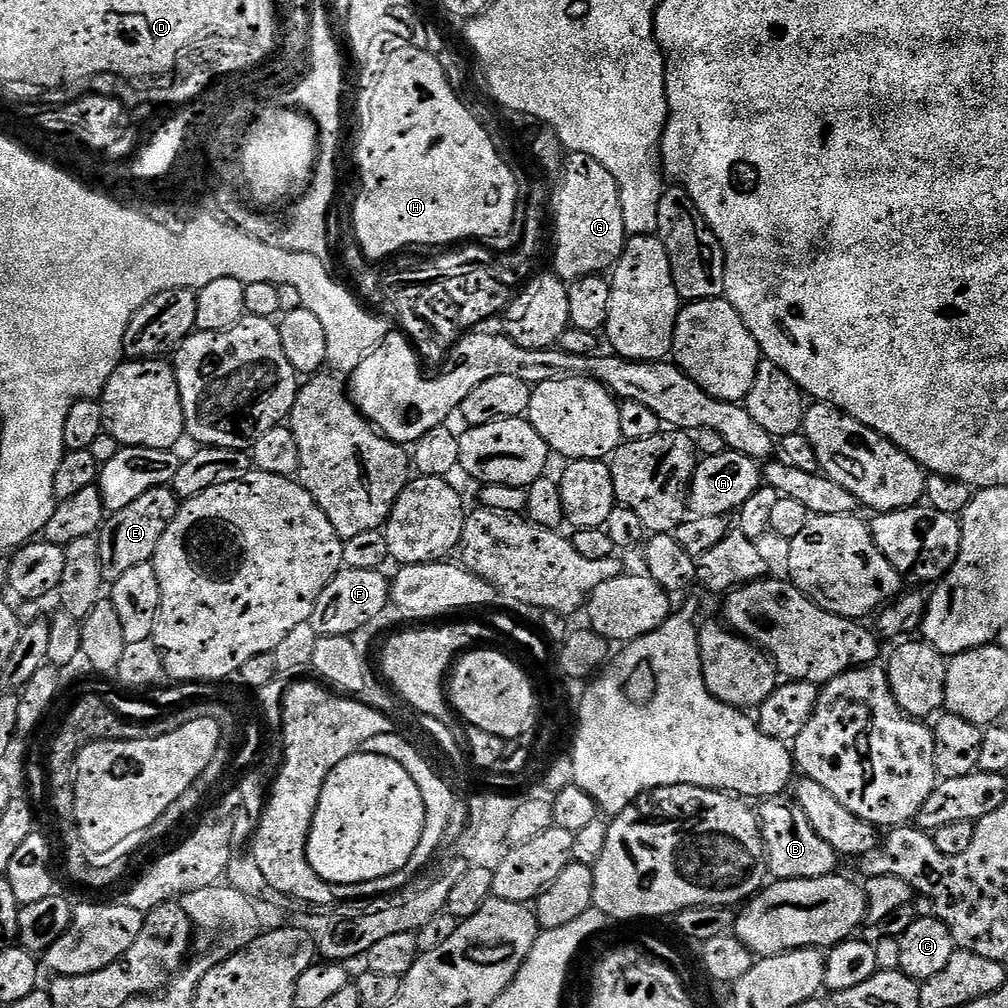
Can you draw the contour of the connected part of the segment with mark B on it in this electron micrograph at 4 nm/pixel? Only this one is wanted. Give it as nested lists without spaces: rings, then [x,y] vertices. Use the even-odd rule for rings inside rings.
[[[772,798],[758,808],[760,817],[760,833],[764,839],[764,852],[768,855],[768,870],[776,880],[813,880],[814,878],[822,878],[823,876],[831,876],[837,871],[836,863],[838,857],[836,851],[826,842],[822,842],[822,838],[818,838],[818,834],[814,834],[814,826],[810,826],[810,822],[806,818],[806,814],[802,814],[802,810],[796,807],[795,803],[788,802],[780,798]]]

